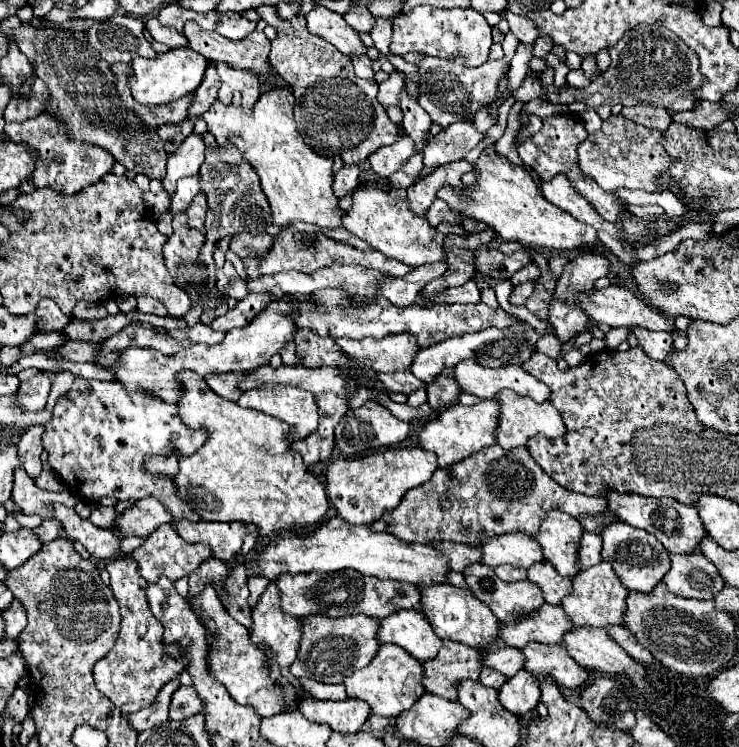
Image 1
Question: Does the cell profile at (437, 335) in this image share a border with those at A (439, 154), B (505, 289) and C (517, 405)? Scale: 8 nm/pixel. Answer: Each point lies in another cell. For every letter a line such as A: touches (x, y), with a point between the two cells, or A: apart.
A: apart
B: touches (504, 309)
C: apart

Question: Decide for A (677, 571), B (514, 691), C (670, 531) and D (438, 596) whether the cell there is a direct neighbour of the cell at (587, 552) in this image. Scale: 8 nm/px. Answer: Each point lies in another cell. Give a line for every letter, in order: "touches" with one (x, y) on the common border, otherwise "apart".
A: apart
B: apart
C: apart
D: apart

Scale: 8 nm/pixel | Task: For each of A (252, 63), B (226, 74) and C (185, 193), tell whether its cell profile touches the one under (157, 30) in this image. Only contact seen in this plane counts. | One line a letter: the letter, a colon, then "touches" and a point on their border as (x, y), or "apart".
A: touches (187, 38)
B: apart
C: apart

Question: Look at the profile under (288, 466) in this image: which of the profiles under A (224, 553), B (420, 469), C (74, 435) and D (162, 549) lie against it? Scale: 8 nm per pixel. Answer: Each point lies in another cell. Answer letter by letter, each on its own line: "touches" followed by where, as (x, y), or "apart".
A: touches (236, 521)
B: touches (326, 493)
C: touches (191, 428)
D: apart

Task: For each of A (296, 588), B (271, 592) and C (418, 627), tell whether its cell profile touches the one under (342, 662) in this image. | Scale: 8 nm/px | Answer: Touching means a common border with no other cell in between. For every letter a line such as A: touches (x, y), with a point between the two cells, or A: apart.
A: touches (340, 616)
B: touches (298, 642)
C: touches (375, 633)

